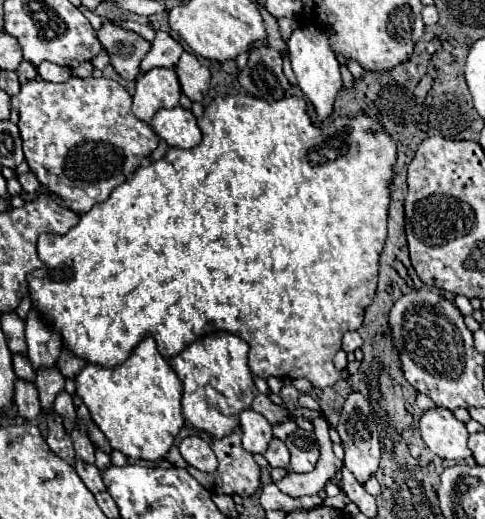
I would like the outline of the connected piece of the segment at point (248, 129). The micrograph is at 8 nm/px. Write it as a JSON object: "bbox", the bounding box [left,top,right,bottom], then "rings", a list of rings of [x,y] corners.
{"bbox":[26,95,394,389],"rings":[[[248,95],[216,97],[204,109],[204,115],[198,119],[198,127],[202,141],[196,147],[168,149],[160,161],[138,167],[134,177],[116,187],[106,201],[96,203],[88,213],[82,213],[78,225],[66,235],[42,233],[38,237],[38,257],[44,267],[32,271],[26,277],[36,313],[52,327],[52,331],[60,335],[64,347],[72,355],[106,369],[124,363],[144,337],[154,337],[160,355],[170,359],[182,353],[196,339],[214,331],[226,331],[242,337],[250,345],[252,375],[262,379],[282,377],[290,381],[306,377],[314,387],[320,389],[334,385],[342,377],[332,363],[336,351],[342,347],[342,335],[362,325],[364,309],[372,303],[376,291],[378,259],[386,241],[390,177],[394,177],[394,141],[390,141],[390,135],[366,115],[358,115],[354,119],[334,117],[316,127],[306,111],[306,101],[300,97],[284,97],[272,103]]]}

